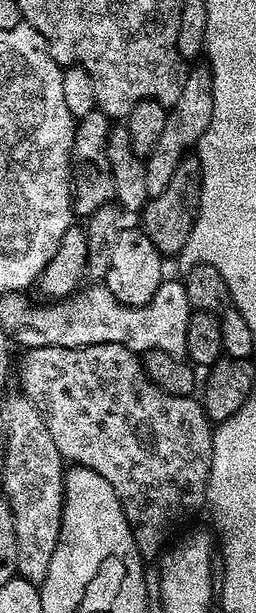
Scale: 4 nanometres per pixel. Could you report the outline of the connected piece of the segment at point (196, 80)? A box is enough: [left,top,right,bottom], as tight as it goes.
[144,66,214,197]

